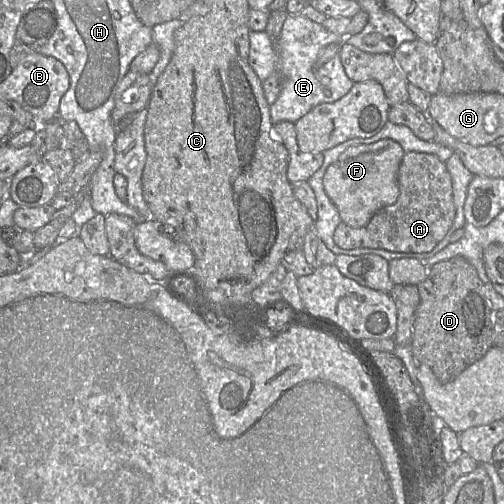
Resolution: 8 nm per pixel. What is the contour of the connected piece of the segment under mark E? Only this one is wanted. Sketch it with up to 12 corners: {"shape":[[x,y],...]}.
{"shape":[[300,14],[288,15],[275,42],[249,32],[248,63],[281,90],[273,124],[294,124],[351,89],[338,54],[319,52],[345,43]]}

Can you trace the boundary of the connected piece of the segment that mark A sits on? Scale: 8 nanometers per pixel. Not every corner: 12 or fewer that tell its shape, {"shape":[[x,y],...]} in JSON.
{"shape":[[405,152],[397,201],[362,228],[341,249],[427,253],[455,217],[436,155]]}

